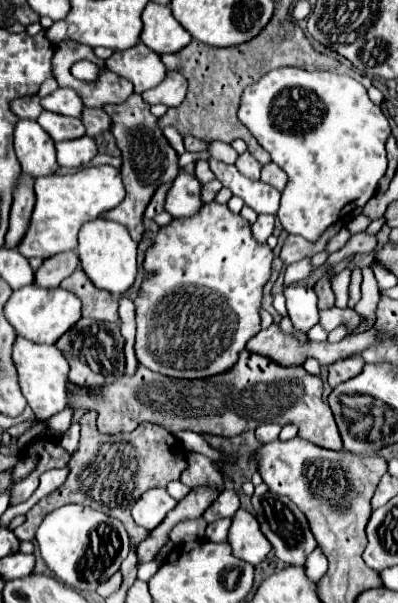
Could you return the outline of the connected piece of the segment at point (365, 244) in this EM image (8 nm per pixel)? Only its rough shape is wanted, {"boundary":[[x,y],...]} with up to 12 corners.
{"boundary":[[367,232],[353,234],[349,242],[331,254],[331,264],[359,252],[373,252],[377,236]]}

